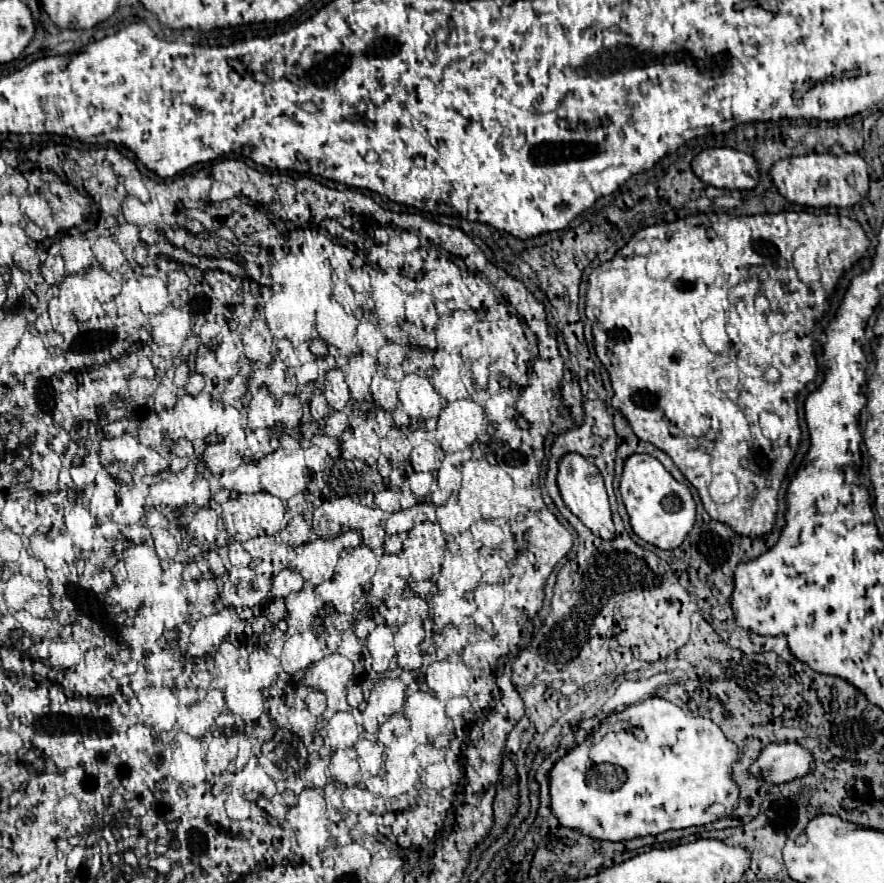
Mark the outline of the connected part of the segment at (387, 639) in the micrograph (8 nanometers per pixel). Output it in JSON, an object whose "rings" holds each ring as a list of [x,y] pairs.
{"rings":[[[377,625],[370,633],[366,647],[373,658],[373,669],[377,673],[386,672],[395,657],[394,635],[391,629],[385,625]]]}

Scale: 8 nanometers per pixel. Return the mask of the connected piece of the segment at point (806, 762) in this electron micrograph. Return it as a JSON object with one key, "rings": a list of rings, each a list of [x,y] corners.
{"rings":[[[767,744],[749,772],[769,784],[783,784],[805,776],[813,768],[811,754],[799,744]]]}

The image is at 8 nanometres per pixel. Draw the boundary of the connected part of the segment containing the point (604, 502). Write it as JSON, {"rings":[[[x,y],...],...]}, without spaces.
{"rings":[[[569,452],[559,460],[559,474],[557,474],[557,486],[561,492],[563,502],[567,504],[567,508],[597,536],[601,538],[613,538],[615,536],[615,528],[613,528],[613,520],[611,520],[611,510],[609,510],[609,500],[607,500],[607,492],[603,486],[603,476],[597,470],[595,464],[587,462],[581,454]]]}

